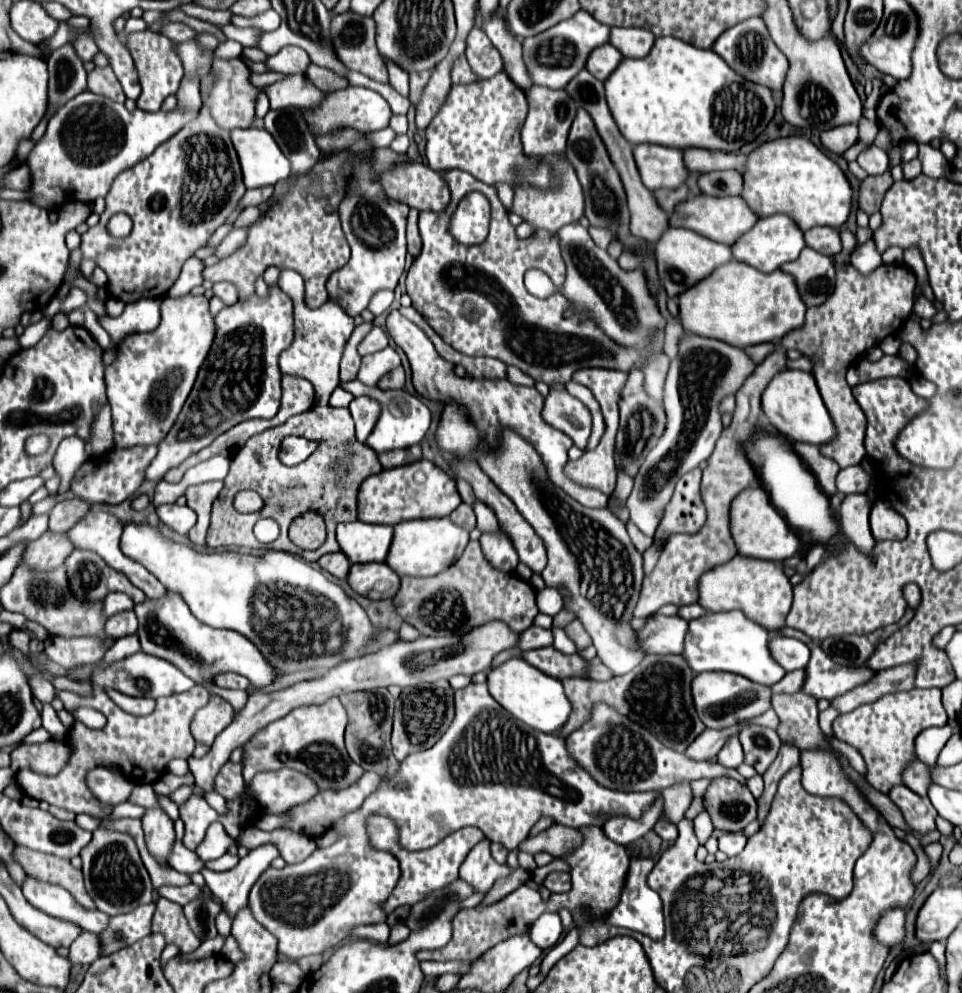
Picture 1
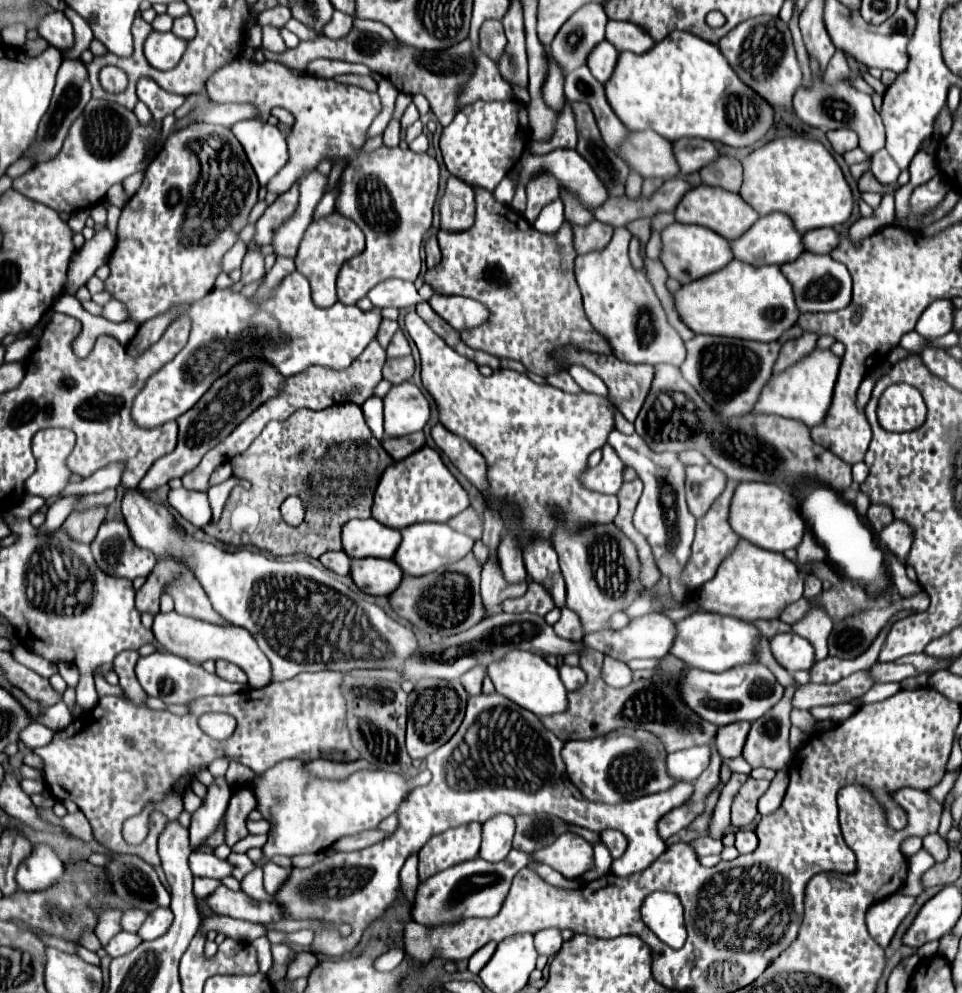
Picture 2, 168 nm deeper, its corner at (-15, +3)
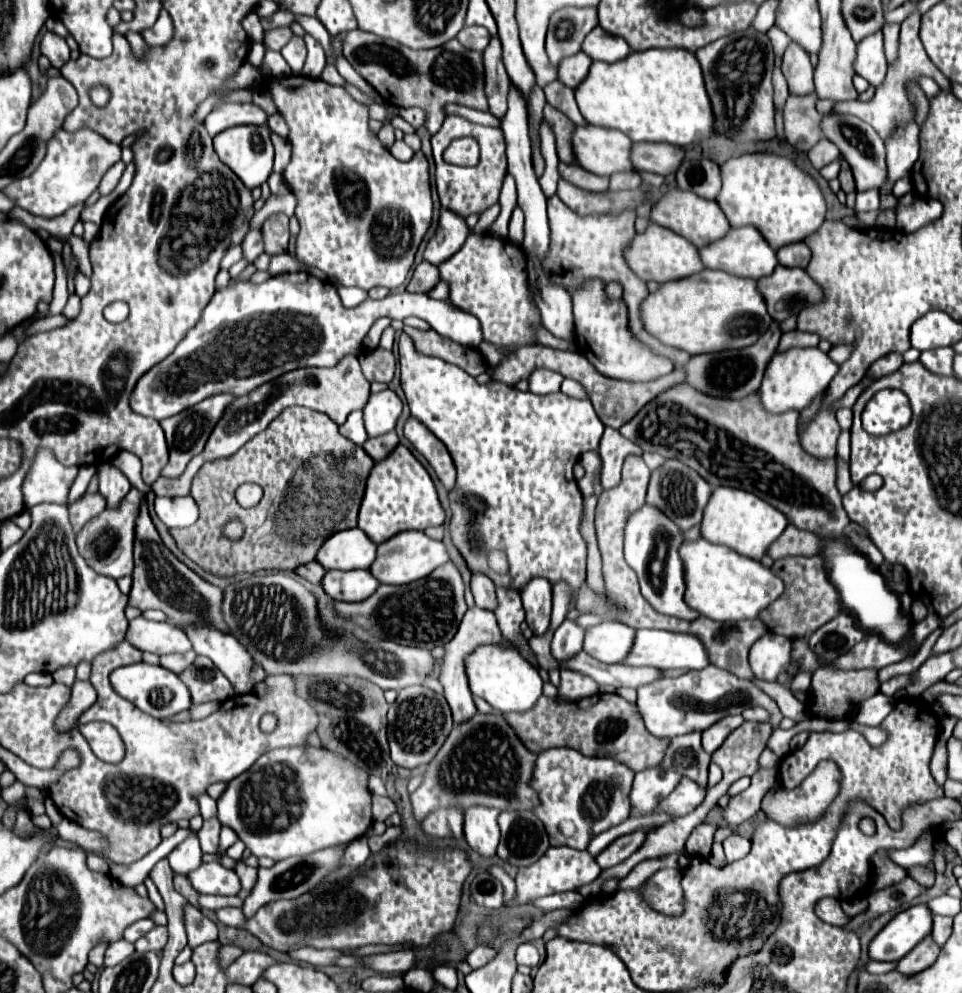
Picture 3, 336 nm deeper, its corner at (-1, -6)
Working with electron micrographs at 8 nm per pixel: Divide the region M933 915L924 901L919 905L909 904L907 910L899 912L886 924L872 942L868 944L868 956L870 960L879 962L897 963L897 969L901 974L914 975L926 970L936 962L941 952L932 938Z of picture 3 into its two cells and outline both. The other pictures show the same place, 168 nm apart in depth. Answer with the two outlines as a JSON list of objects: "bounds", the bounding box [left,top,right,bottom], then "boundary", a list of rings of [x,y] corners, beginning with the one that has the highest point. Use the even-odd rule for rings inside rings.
[{"bounds":[868,901,933,963],"boundary":[[[921,901],[915,906],[909,904],[907,910],[900,909],[874,936],[868,944],[868,956],[870,960],[898,963],[925,937],[931,935],[932,929],[933,915],[926,903]]]},{"bounds":[897,935,941,975],"boundary":[[[929,935],[923,939],[923,942],[918,943],[913,951],[908,952],[898,961],[897,969],[904,975],[918,974],[918,972],[932,966],[938,959],[940,952],[941,947],[938,947],[932,935]]]}]

